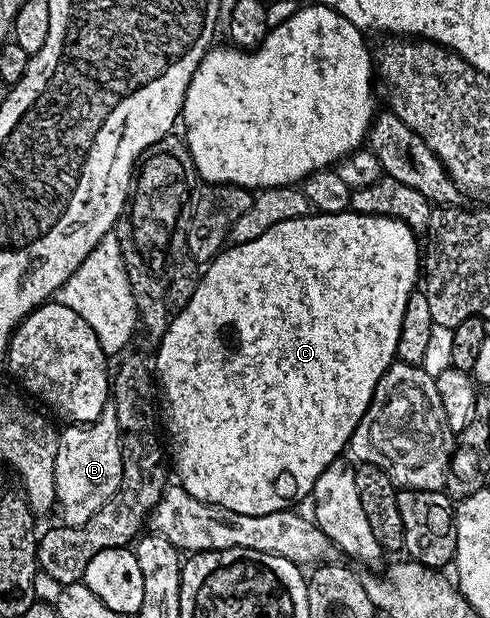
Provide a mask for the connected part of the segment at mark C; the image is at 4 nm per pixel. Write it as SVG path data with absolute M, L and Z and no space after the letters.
M315 211L309 217L285 219L285 223L277 223L277 227L269 227L269 231L265 231L265 235L257 235L257 239L246 241L240 245L232 244L230 247L224 248L223 252L202 270L199 282L189 299L189 303L185 303L185 307L171 320L169 327L163 332L163 336L158 338L157 345L159 345L159 350L155 353L155 361L153 360L153 369L157 374L157 381L161 386L162 396L163 393L167 396L167 425L165 421L165 433L166 436L167 433L171 436L171 445L169 441L169 461L173 466L174 476L175 473L179 476L176 477L178 484L182 485L185 491L189 491L189 495L193 495L193 499L204 501L217 507L225 507L229 511L237 511L241 515L269 515L273 511L291 509L298 506L295 505L298 501L306 502L310 498L313 487L317 483L317 475L321 475L321 471L325 471L325 467L329 467L329 463L338 461L344 456L345 450L351 444L353 431L368 416L371 400L381 375L385 375L385 371L396 360L397 339L401 335L401 319L405 315L405 303L409 303L412 293L416 292L417 285L415 285L415 280L418 277L420 280L421 277L421 257L419 261L419 245L415 242L415 237L417 237L416 230L392 217L374 217L373 215L352 213L350 211L343 213Z

